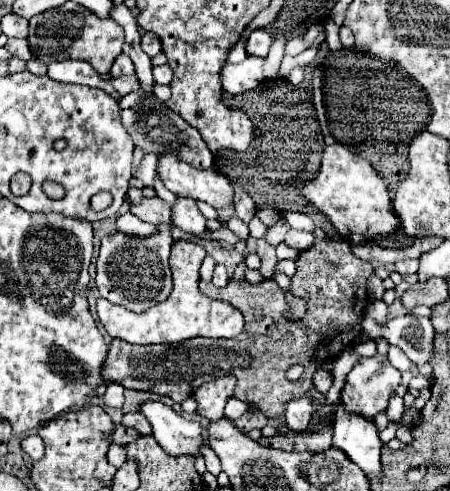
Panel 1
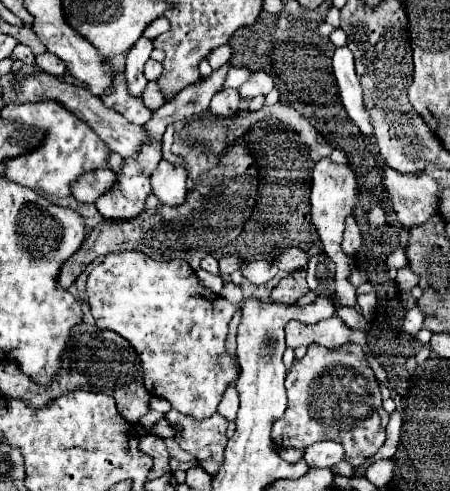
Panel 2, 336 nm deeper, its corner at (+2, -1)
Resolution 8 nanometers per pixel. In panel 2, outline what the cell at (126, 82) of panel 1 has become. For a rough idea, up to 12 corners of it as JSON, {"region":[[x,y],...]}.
{"region":[[149,81],[141,101],[151,111],[165,103],[155,81]]}

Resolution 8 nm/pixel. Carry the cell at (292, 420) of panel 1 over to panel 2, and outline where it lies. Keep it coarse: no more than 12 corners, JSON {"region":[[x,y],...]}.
{"region":[[311,345],[287,373],[275,445],[339,441],[353,467],[389,413],[361,345]]}

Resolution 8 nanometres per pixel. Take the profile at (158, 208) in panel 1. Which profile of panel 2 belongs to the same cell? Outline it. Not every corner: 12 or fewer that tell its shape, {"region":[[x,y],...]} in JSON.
{"region":[[111,169],[83,175],[75,199],[95,203],[111,191],[119,175]]}

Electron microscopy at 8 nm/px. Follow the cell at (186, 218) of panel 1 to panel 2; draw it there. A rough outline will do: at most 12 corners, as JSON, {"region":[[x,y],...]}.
{"region":[[161,159],[153,195],[167,207],[187,199],[187,171]]}

